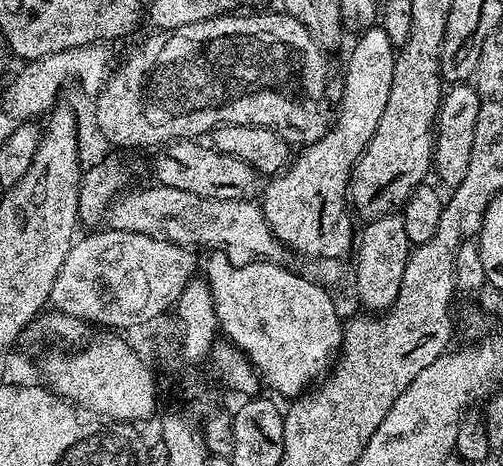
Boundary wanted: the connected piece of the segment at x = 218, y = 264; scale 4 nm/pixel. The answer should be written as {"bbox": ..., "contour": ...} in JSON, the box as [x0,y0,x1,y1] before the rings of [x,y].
{"bbox":[203,251,343,398],"contour":[[[210,251],[206,256],[209,257],[205,260],[203,280],[209,285],[218,329],[223,336],[225,332],[224,339],[228,343],[249,359],[260,383],[281,396],[296,398],[314,382],[320,381],[330,371],[341,347],[343,331],[342,317],[337,317],[337,308],[329,297],[330,289],[316,279],[308,280],[289,268],[283,268],[279,262],[256,260],[250,264],[233,264],[222,252]]]}

